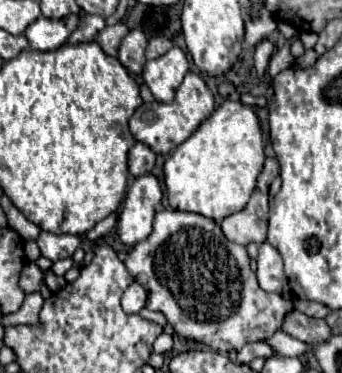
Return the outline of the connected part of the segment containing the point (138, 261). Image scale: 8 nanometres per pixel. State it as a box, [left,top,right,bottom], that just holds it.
[126,210,292,354]

